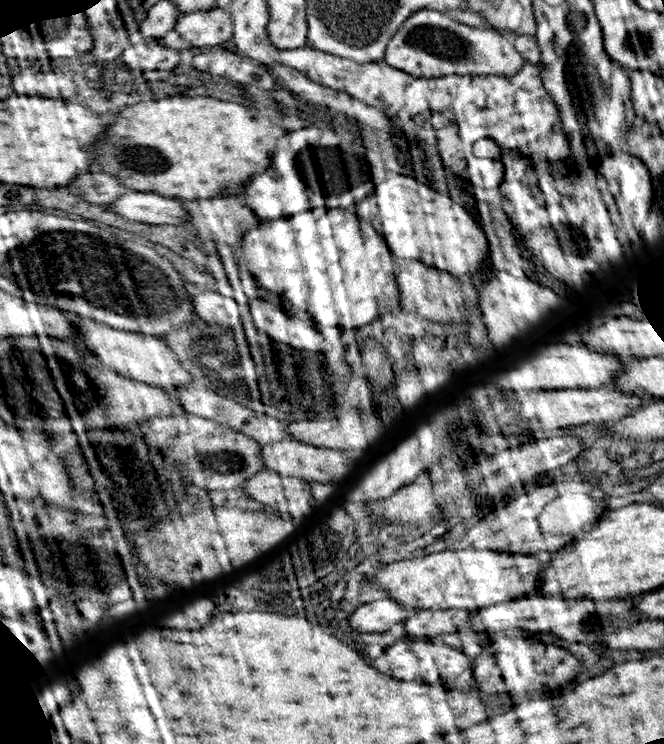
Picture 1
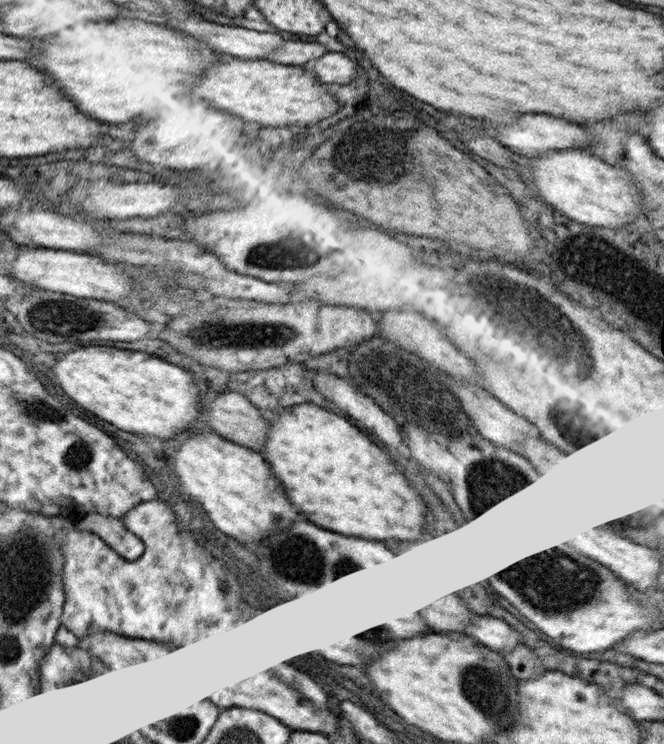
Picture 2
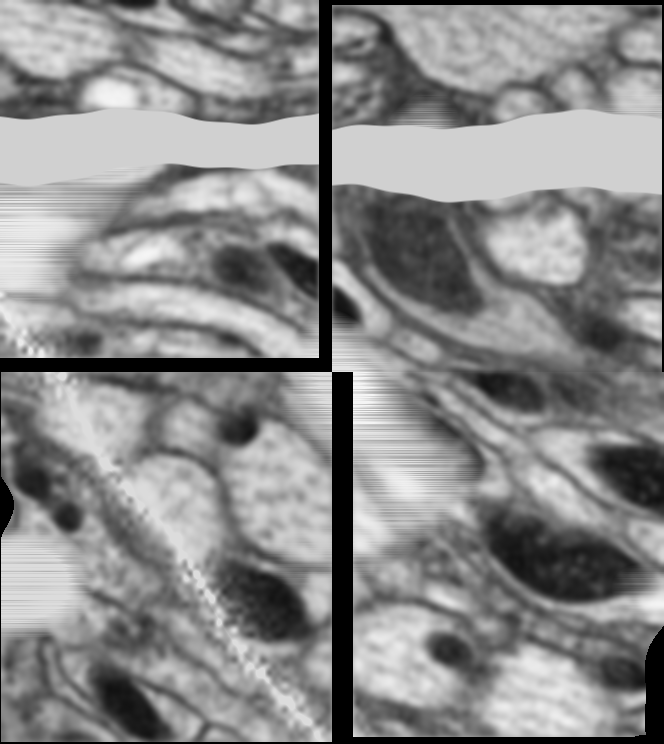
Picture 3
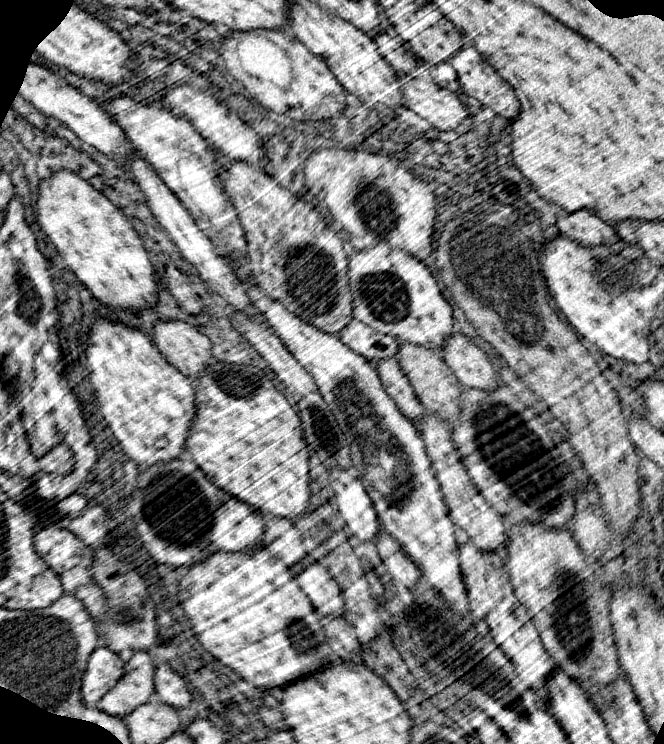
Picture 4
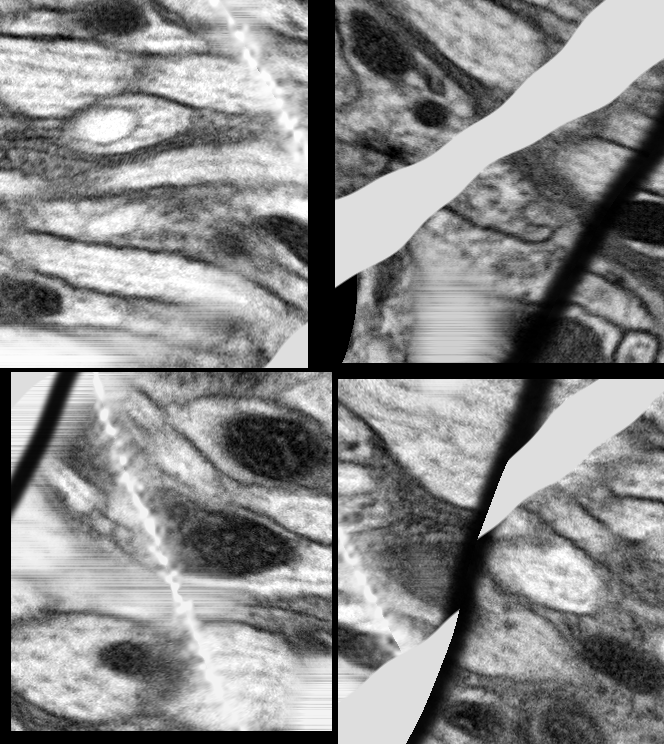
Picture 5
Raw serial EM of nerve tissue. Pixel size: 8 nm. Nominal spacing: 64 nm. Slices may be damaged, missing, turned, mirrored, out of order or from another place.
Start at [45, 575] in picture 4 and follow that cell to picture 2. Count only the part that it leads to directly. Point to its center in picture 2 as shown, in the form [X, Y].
[182, 725]

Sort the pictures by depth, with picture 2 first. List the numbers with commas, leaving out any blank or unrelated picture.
2, 1, 5, 3, 4

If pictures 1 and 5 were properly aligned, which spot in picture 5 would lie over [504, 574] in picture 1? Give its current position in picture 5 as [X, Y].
[185, 82]

